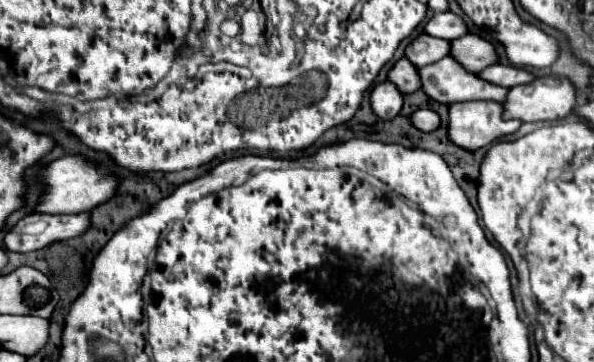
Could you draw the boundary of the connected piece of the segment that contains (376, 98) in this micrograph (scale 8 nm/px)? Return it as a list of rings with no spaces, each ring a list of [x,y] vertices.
[[[379,83],[371,91],[371,107],[379,119],[393,119],[403,109],[403,93],[391,83]]]

